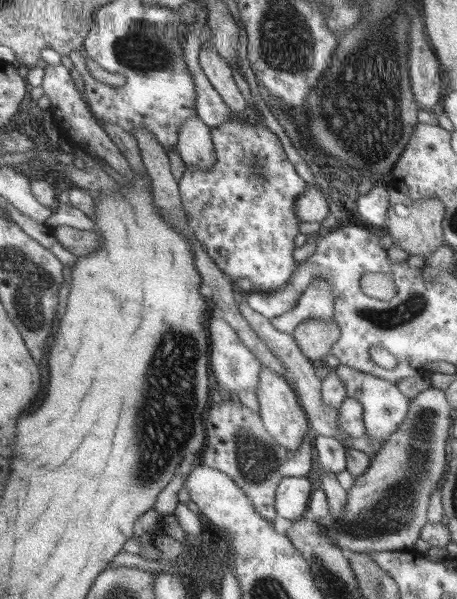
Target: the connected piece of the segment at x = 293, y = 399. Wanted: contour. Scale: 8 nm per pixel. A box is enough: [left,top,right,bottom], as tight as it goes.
[256,366,310,450]

